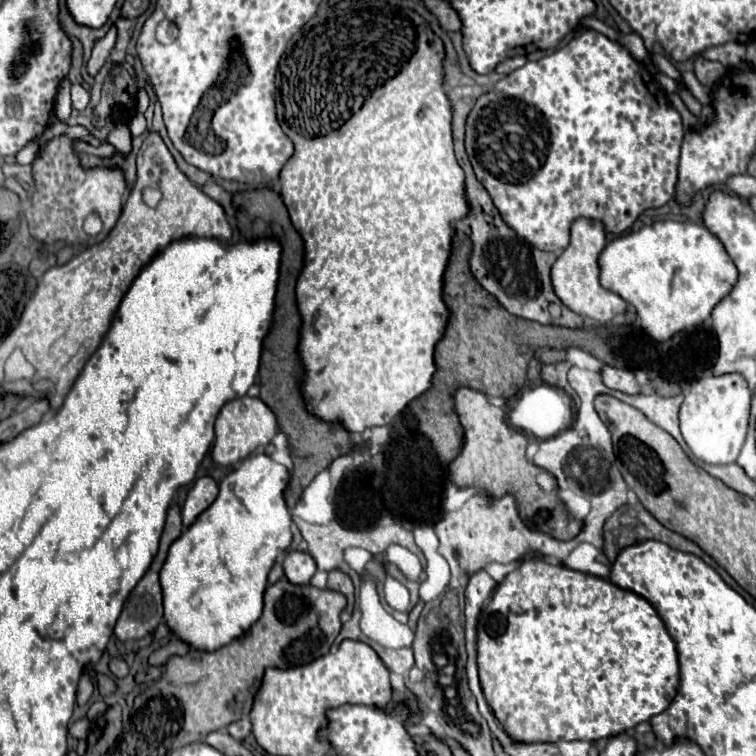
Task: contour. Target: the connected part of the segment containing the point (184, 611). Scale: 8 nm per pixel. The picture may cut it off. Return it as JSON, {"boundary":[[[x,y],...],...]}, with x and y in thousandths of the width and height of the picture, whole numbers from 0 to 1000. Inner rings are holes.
{"boundary":[[[340,598],[324,606],[316,619],[290,640],[290,656],[284,664],[234,712],[213,754],[218,823],[224,831],[255,857],[287,860],[313,841],[321,841],[348,807],[348,783],[353,778],[353,759],[361,751],[366,735],[377,730],[388,714],[385,677],[377,667],[377,648],[385,635],[385,622],[366,614],[356,601]]]}

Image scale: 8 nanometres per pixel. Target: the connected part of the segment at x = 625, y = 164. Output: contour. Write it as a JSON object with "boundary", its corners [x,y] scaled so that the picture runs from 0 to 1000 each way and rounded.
{"boundary":[[[774,40],[771,45],[761,48],[747,63],[710,79],[710,82],[697,82],[692,90],[684,90],[673,101],[657,108],[655,119],[639,124],[628,143],[623,146],[618,156],[618,177],[615,177],[615,196],[620,204],[620,212],[626,217],[631,238],[644,249],[647,259],[652,262],[652,270],[657,272],[663,288],[697,320],[702,320],[713,331],[729,331],[729,333],[745,333],[753,323],[755,312],[755,296],[763,288],[784,288],[795,291],[803,299],[803,307],[808,310],[824,310],[832,304],[840,291],[858,275],[872,275],[882,270],[890,262],[893,254],[893,241],[896,241],[896,214],[898,214],[898,198],[901,198],[901,185],[903,185],[903,164],[901,153],[896,146],[888,143],[882,124],[874,119],[869,111],[866,101],[848,85],[843,82],[832,66],[819,58],[806,53],[803,48],[787,42],[787,40]]]}

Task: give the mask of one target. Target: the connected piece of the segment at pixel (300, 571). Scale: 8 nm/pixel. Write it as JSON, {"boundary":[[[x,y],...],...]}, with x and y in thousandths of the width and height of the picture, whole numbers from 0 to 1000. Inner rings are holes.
{"boundary":[[[385,728],[377,735],[374,751],[377,751],[377,762],[382,765],[385,772],[406,772],[411,767],[411,762],[417,759],[419,746],[409,730]]]}

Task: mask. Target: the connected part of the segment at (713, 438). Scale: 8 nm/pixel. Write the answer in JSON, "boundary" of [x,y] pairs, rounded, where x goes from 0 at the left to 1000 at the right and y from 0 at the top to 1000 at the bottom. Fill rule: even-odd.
{"boundary":[[[978,495],[962,497],[935,497],[919,505],[914,521],[906,524],[898,556],[901,556],[901,574],[922,608],[933,614],[967,614],[975,608],[985,574],[988,574],[988,556],[991,556],[991,534],[993,534],[993,516],[988,505]]]}

